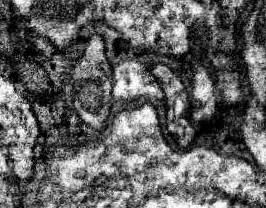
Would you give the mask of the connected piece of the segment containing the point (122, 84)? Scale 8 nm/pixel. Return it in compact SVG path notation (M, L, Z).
M124 60L114 66L112 74L114 74L112 98L116 102L164 100L164 92L146 64L138 60Z

